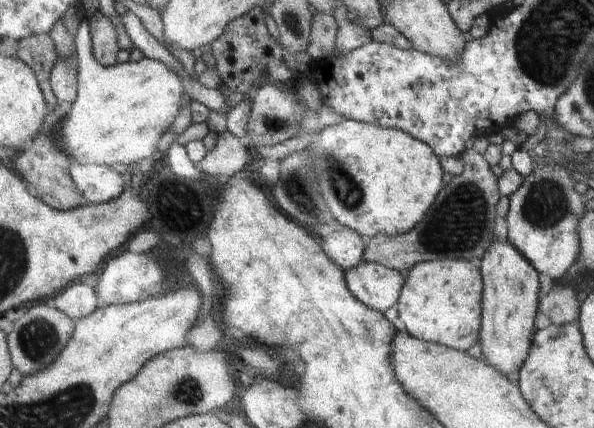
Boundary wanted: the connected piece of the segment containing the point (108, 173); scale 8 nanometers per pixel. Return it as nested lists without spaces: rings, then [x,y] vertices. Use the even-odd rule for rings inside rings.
[[[74,161],[70,173],[89,204],[105,204],[126,192],[126,177],[113,166]]]

